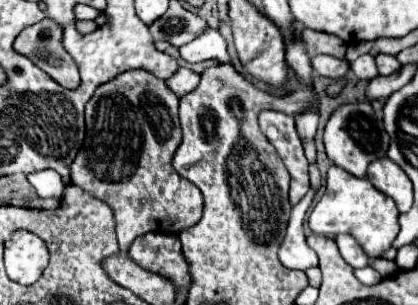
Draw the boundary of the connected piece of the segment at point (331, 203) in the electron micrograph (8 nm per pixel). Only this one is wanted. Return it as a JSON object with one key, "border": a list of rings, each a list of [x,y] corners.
{"border":[[[331,166],[327,172],[327,190],[309,214],[309,228],[313,234],[321,234],[329,238],[341,232],[353,234],[371,258],[379,258],[379,254],[391,248],[395,236],[399,234],[397,216],[399,210],[393,198],[381,194],[377,188],[373,188],[369,180],[353,178],[347,170],[339,166]]]}

